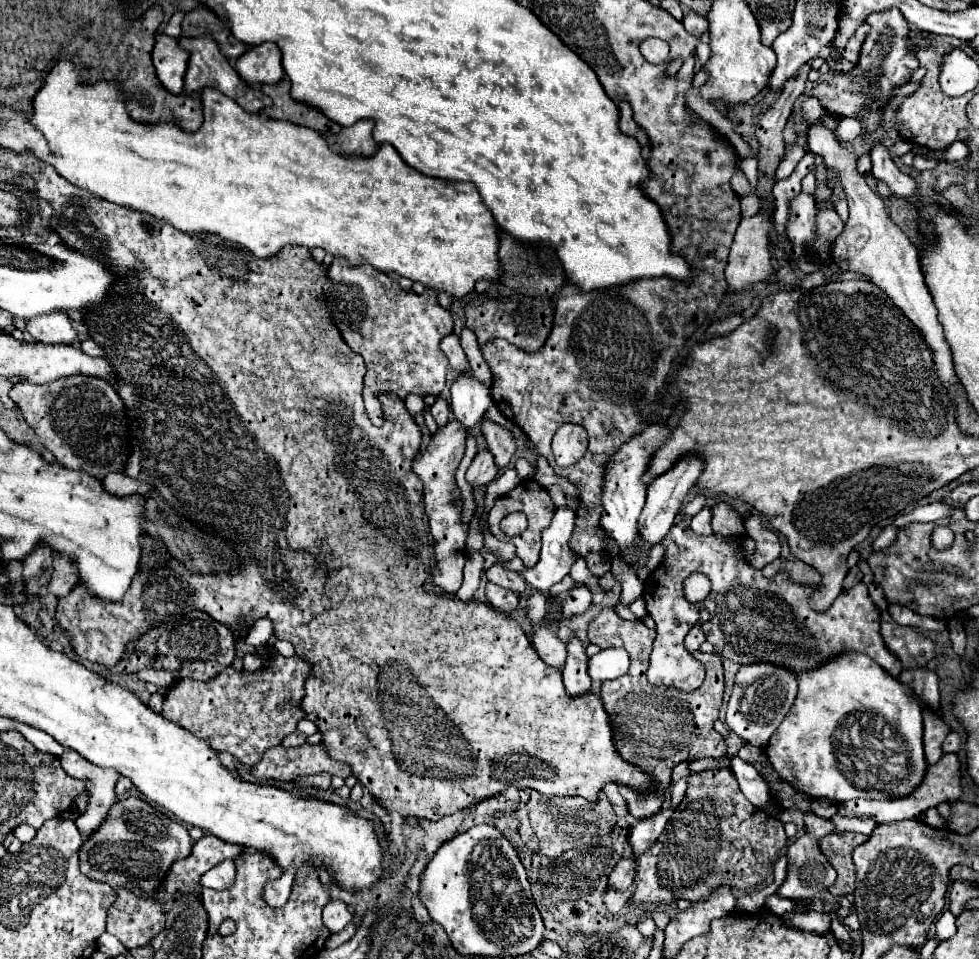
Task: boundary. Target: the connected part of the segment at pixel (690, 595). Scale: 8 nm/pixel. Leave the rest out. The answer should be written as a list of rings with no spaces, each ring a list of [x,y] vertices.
[[[692,574],[684,582],[684,596],[688,602],[702,602],[710,594],[710,580],[704,574]]]

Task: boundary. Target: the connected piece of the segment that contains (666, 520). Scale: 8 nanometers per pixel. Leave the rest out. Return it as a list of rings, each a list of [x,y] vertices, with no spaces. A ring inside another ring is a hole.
[[[686,456],[680,460],[680,464],[674,464],[670,472],[658,476],[650,488],[648,488],[648,496],[646,496],[646,506],[640,514],[638,520],[638,530],[640,530],[640,538],[646,544],[658,544],[662,542],[662,538],[668,534],[668,530],[674,524],[674,518],[682,506],[682,500],[686,498],[686,494],[690,492],[690,488],[694,486],[694,482],[698,480],[698,476],[702,474],[702,466],[704,462],[698,456]]]

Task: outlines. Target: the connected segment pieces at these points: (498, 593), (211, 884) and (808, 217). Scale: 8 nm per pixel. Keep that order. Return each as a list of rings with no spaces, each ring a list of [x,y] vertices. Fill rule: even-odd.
[[[488,582],[488,586],[486,586],[486,598],[492,604],[492,608],[496,608],[504,614],[510,614],[518,606],[518,596],[514,592],[510,592],[506,588],[500,588],[492,582]]]
[[[224,860],[220,864],[216,864],[214,868],[210,868],[202,878],[200,878],[200,886],[204,888],[212,888],[212,890],[226,890],[234,884],[236,872],[234,872],[234,862],[232,860]]]
[[[800,192],[790,200],[786,234],[792,244],[806,246],[814,240],[814,216],[816,216],[816,200],[810,194]]]

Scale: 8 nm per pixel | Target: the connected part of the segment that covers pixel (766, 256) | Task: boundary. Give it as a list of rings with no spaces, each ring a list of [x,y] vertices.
[[[760,212],[752,218],[744,218],[736,230],[734,242],[730,246],[730,256],[728,256],[728,266],[726,266],[726,280],[730,286],[730,294],[754,284],[754,282],[768,282],[768,284],[778,284],[778,278],[772,270],[771,252],[768,250],[768,240],[770,240],[770,232],[774,228],[772,216],[768,212]]]

